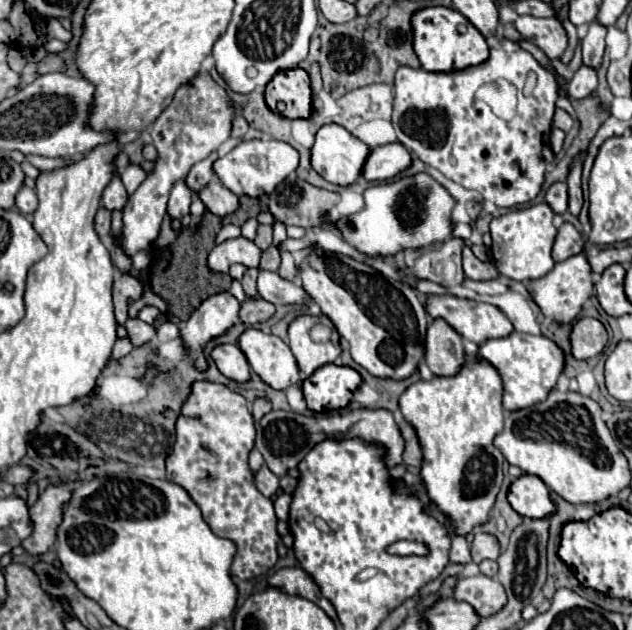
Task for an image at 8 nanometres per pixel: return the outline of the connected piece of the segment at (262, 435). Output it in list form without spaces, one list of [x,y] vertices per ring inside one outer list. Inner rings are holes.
[[[353,409],[345,413],[333,413],[333,415],[319,415],[319,417],[305,417],[293,411],[269,411],[263,415],[263,419],[257,423],[257,439],[255,447],[261,451],[265,465],[277,475],[285,475],[287,469],[295,469],[305,457],[305,453],[317,445],[317,441],[323,441],[325,437],[361,437],[369,443],[383,443],[387,447],[387,465],[395,467],[403,463],[403,451],[405,451],[405,439],[401,435],[399,425],[393,419],[393,413],[387,409]]]

